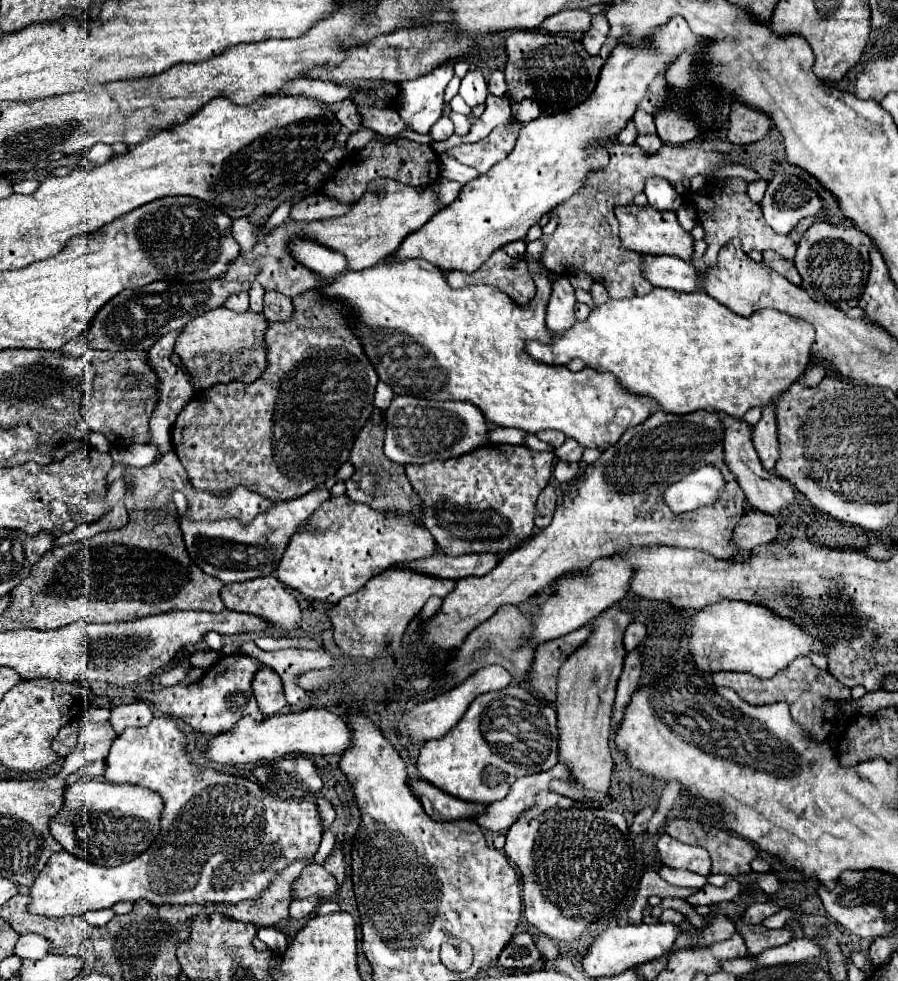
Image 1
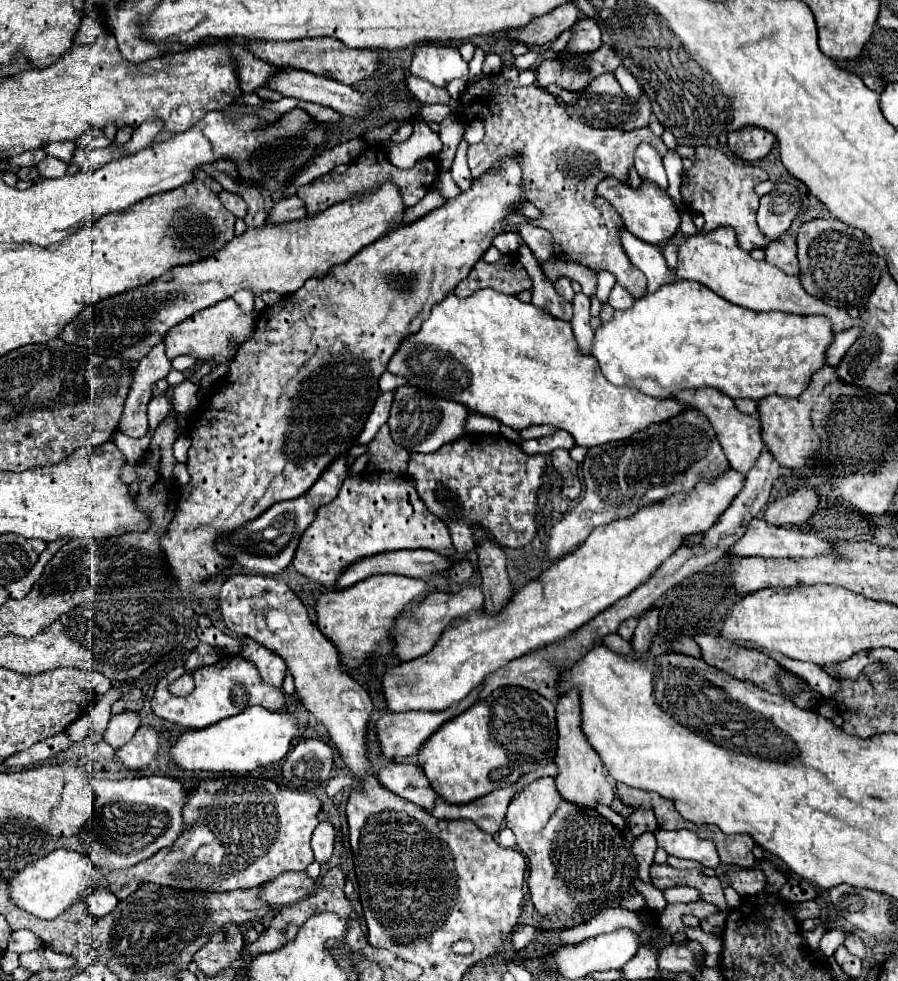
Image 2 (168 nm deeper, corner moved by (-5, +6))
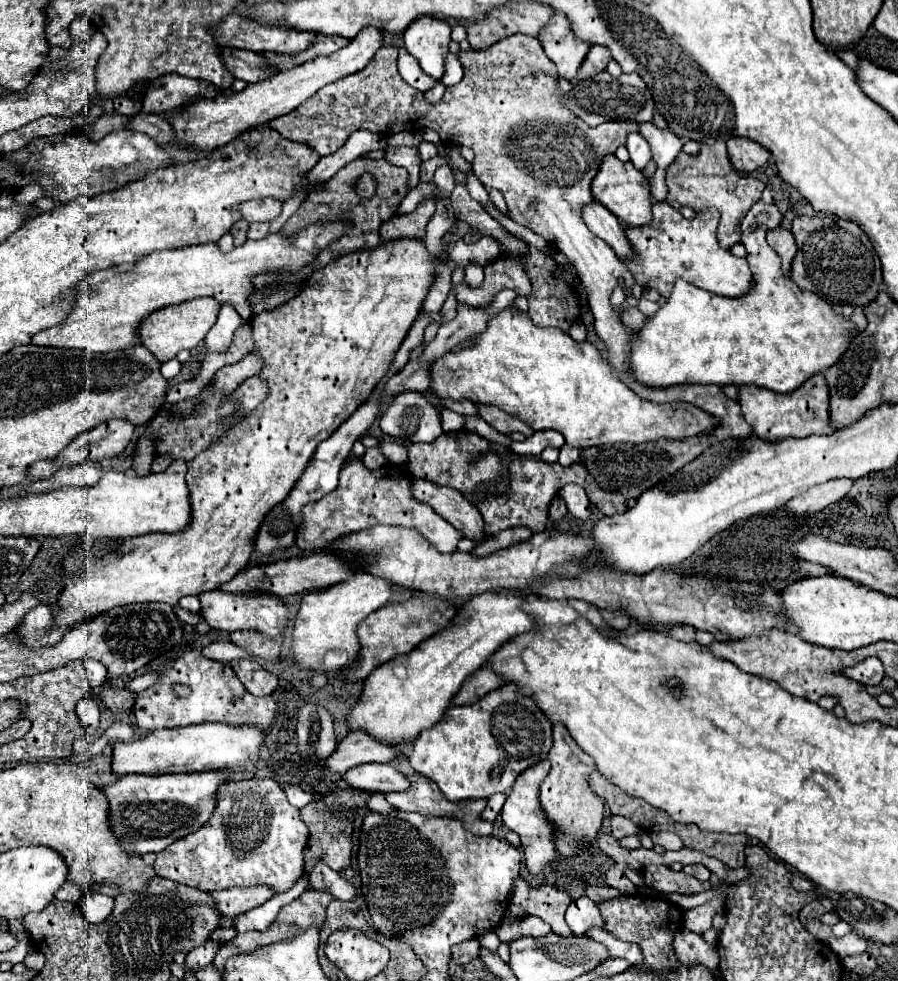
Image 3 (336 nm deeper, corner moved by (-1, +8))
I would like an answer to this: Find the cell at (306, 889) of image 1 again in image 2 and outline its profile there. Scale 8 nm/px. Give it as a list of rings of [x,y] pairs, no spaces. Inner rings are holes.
[[[305,871],[279,875],[277,879],[261,885],[261,901],[273,907],[285,907],[305,899],[315,889],[317,889],[315,881],[311,881]]]

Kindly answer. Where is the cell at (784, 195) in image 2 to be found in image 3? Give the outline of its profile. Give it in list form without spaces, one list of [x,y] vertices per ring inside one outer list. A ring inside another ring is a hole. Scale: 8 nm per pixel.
[[[757,201],[741,223],[741,241],[747,247],[747,261],[755,275],[755,285],[745,297],[729,299],[707,293],[691,283],[679,279],[669,299],[663,299],[653,317],[645,317],[645,323],[629,339],[627,367],[629,373],[645,387],[671,387],[679,383],[713,383],[713,385],[755,385],[777,393],[795,391],[811,375],[825,371],[833,365],[849,347],[847,333],[851,321],[837,315],[827,301],[821,301],[809,291],[801,291],[791,279],[781,273],[781,259],[765,243],[767,229],[779,227],[781,213],[775,203]]]

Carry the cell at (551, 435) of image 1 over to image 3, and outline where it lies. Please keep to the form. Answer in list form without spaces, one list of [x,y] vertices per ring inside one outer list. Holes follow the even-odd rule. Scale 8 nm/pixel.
[[[477,405],[477,407],[479,407],[481,417],[483,417],[493,429],[497,429],[497,431],[503,433],[503,435],[521,433],[521,435],[525,435],[525,437],[531,437],[531,435],[535,433],[531,427],[527,427],[527,425],[521,423],[519,419],[507,415],[505,411],[501,411],[501,409],[493,407],[493,405]]]

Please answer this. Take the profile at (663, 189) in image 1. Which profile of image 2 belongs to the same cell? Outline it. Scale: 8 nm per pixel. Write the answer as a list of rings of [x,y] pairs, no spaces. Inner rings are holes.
[[[641,143],[635,149],[635,169],[637,169],[641,179],[653,181],[659,187],[667,189],[667,175],[665,175],[665,169],[663,169],[661,155],[649,143]]]

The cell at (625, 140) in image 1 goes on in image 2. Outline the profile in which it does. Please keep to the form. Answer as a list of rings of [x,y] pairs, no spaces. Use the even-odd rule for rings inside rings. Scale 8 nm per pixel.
[[[609,73],[609,75],[601,75],[597,79],[593,79],[593,83],[589,83],[583,91],[567,91],[563,87],[557,85],[547,85],[545,91],[549,91],[555,97],[561,97],[561,101],[565,103],[565,109],[569,113],[571,119],[581,121],[585,125],[591,127],[617,127],[623,131],[633,131],[639,127],[647,127],[651,121],[651,103],[647,99],[647,95],[643,93],[639,99],[633,99],[629,95],[623,93],[621,85],[617,83],[617,79]]]

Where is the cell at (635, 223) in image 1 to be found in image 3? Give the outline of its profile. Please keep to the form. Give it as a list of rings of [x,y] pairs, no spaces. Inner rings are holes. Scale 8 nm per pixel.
[[[607,155],[601,163],[601,169],[599,169],[597,177],[591,183],[591,193],[593,193],[595,201],[605,205],[627,227],[641,227],[641,225],[651,223],[653,199],[651,199],[649,181],[643,177],[641,171],[637,171],[633,167],[631,161],[621,163],[615,155]]]

